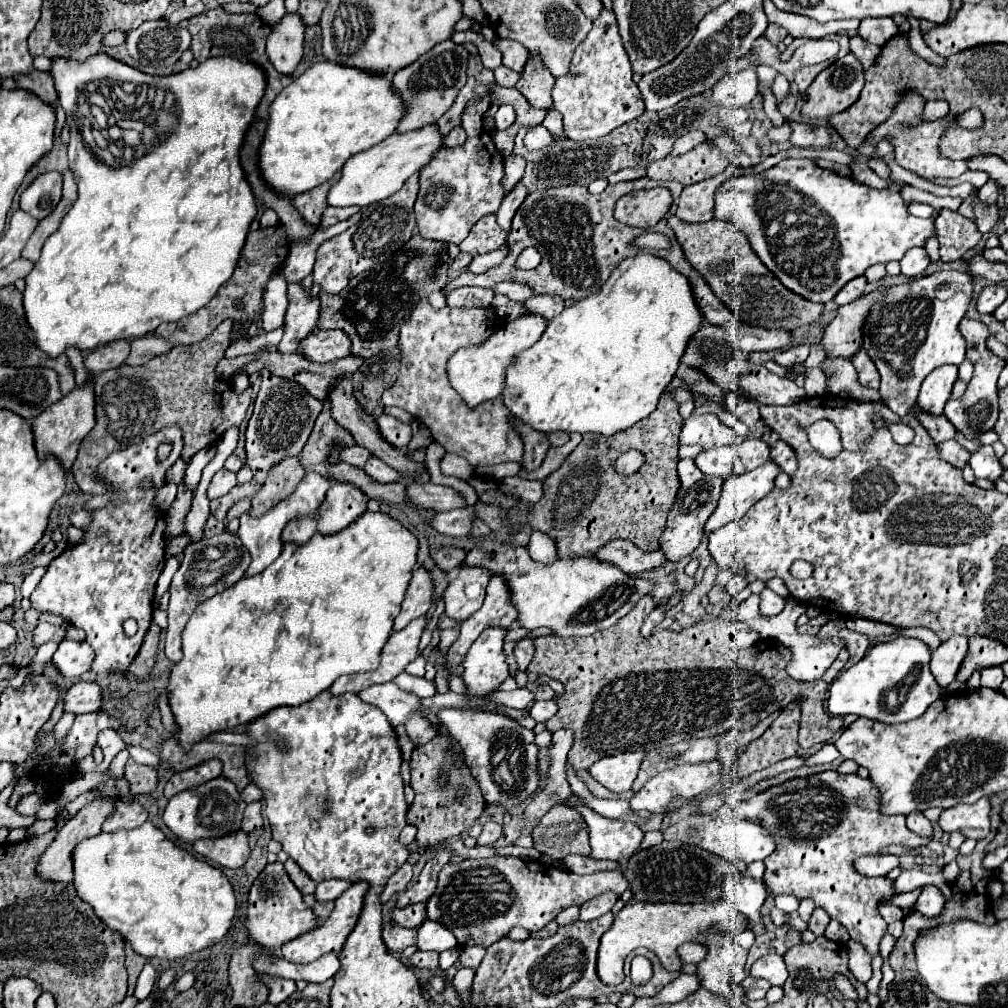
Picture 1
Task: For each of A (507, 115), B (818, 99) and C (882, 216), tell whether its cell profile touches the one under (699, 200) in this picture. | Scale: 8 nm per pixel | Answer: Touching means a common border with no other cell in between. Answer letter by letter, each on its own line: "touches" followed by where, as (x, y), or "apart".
A: apart
B: apart
C: touches (716, 189)

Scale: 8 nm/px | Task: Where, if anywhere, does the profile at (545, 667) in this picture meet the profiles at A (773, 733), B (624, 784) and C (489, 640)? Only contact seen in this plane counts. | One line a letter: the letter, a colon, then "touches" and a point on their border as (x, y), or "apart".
A: touches (799, 725)
B: touches (616, 754)
C: apart

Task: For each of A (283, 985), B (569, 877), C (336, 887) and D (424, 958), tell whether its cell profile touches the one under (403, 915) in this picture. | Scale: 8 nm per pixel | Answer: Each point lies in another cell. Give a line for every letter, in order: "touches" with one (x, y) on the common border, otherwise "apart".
A: apart
B: touches (426, 910)
C: apart
D: apart

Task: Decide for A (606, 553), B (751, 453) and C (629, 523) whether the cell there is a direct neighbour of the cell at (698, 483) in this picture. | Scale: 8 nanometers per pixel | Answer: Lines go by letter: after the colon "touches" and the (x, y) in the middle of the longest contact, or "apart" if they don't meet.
A: touches (663, 553)
B: apart
C: touches (672, 505)

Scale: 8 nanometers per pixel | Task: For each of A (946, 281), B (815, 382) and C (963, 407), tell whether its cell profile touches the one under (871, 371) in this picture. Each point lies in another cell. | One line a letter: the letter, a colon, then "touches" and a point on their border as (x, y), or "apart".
A: touches (874, 364)
B: apart
C: apart

